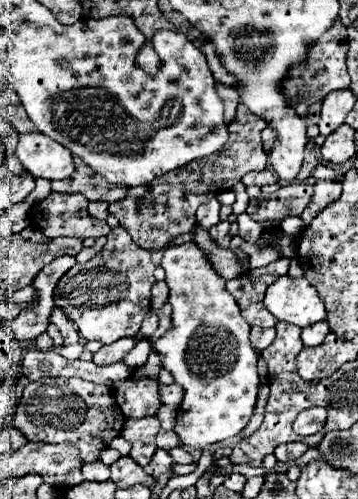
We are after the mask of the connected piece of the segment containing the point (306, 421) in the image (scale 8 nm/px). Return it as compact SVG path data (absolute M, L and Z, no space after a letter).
M310 407L298 413L294 421L294 433L298 435L314 435L326 423L326 409L324 407Z

